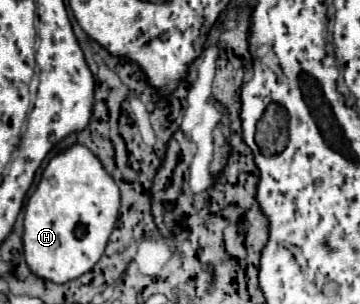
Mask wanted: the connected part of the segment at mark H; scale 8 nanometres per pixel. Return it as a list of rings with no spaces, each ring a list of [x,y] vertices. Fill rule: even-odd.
[[[83,145],[53,157],[25,205],[23,253],[29,269],[57,285],[81,277],[101,259],[119,213],[119,187]]]

